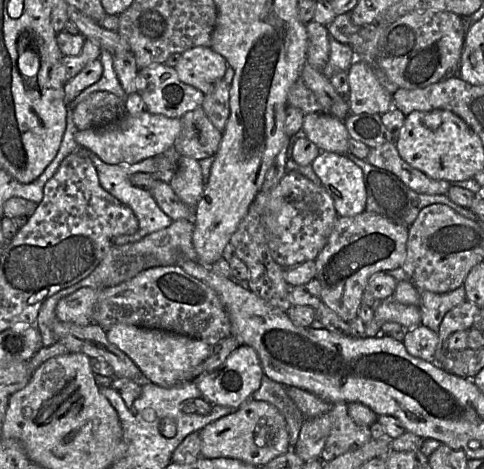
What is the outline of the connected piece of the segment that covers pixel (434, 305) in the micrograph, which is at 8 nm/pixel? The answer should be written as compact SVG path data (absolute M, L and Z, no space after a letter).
M463 286L448 292L434 293L418 290L420 293L421 325L438 332L445 314L466 300Z

